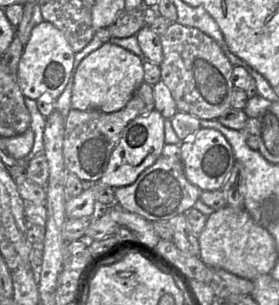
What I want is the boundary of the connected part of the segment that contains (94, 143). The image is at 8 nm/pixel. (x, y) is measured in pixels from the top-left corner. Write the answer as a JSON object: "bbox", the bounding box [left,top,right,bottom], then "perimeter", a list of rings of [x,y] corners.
{"bbox":[63,82,154,182],"perimeter":[[[143,82],[129,102],[119,111],[104,113],[98,110],[80,111],[71,108],[64,125],[63,156],[68,172],[82,181],[97,182],[105,172],[111,153],[126,125],[138,116],[154,109],[153,86]]]}

